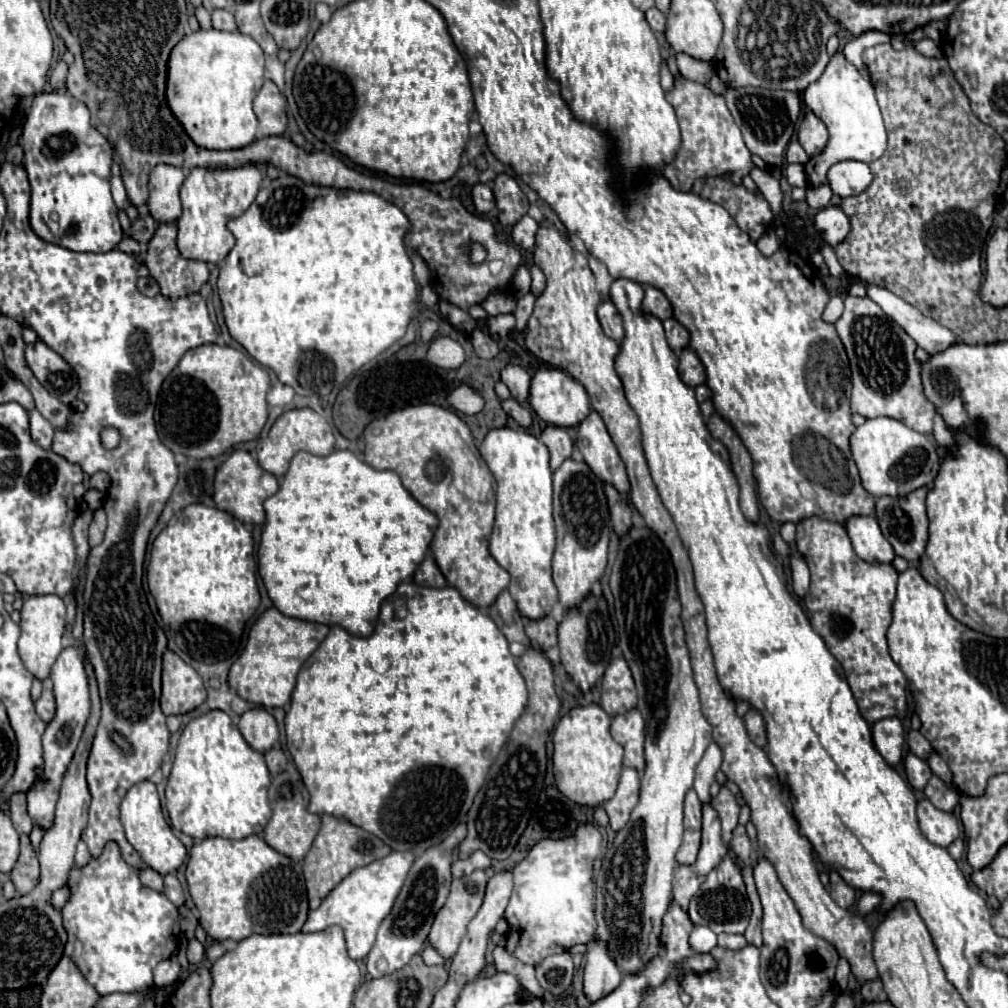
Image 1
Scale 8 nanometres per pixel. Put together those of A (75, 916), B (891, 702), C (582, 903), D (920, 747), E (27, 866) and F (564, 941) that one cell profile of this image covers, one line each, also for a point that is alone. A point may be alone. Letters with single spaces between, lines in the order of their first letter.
A
B
C F
D
E

